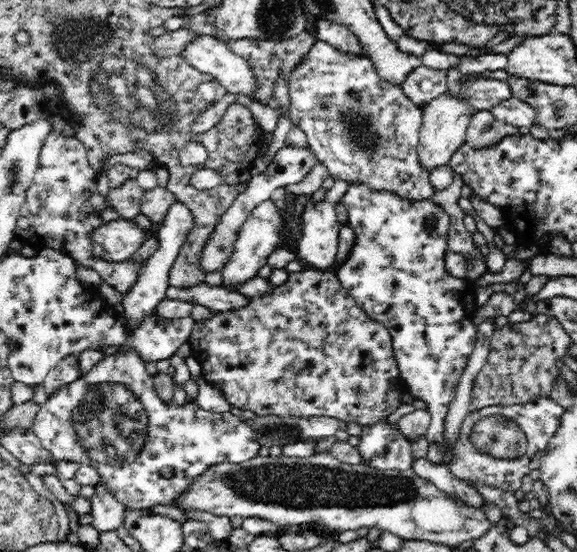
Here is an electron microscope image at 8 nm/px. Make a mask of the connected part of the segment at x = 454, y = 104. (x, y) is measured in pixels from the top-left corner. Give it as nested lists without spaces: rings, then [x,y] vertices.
[[[446,93],[428,102],[422,107],[423,123],[419,129],[418,157],[425,173],[430,173],[434,166],[450,163],[452,155],[465,141],[465,133],[471,117],[476,112],[464,95],[462,98]]]

